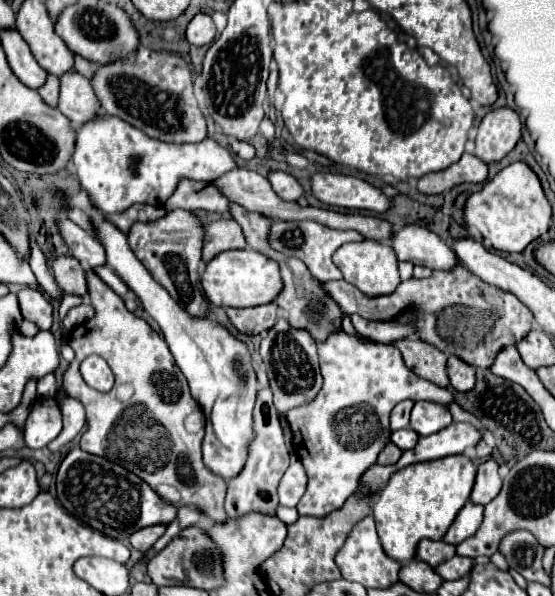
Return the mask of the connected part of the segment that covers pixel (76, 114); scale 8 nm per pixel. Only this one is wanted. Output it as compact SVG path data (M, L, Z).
M76 69L60 75L60 99L56 109L64 113L74 125L82 125L96 113L102 113L90 81Z

